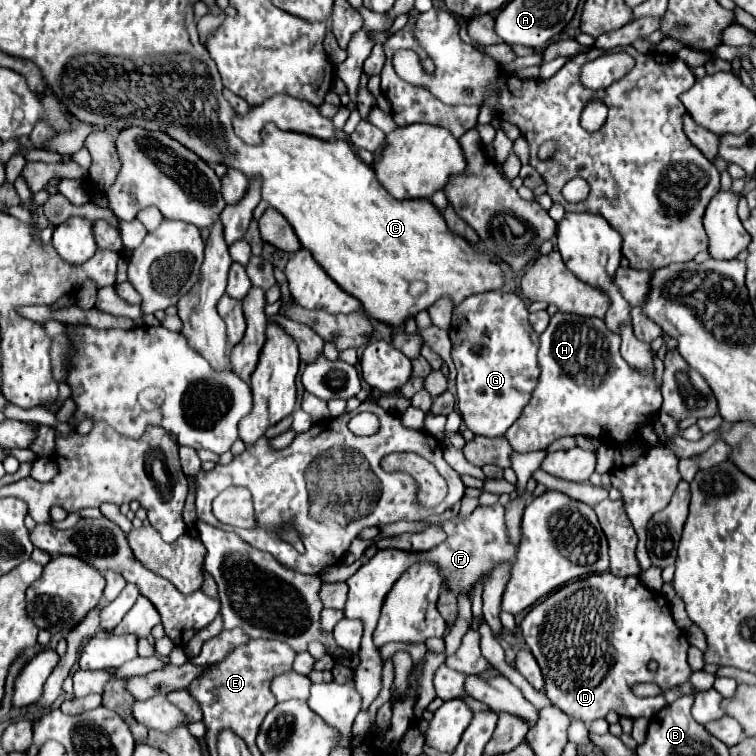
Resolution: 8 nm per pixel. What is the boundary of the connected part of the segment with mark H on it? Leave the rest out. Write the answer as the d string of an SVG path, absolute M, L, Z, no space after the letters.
M556 313L558 317L550 319L548 329L540 335L540 379L538 387L522 411L520 419L504 433L514 451L538 451L546 449L552 441L560 437L576 437L586 435L600 439L612 447L626 447L634 441L638 429L644 421L656 413L662 405L662 395L654 375L642 375L632 369L620 355L620 335L612 333L602 319L598 317L582 317L574 313Z

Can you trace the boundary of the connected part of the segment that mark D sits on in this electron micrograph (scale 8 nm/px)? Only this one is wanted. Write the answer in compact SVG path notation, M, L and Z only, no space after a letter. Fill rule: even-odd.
M594 573L584 579L572 581L562 589L548 595L542 603L534 605L520 623L522 637L536 657L548 699L562 709L570 719L590 723L598 717L606 717L608 711L616 711L620 717L652 717L666 701L660 699L638 699L632 693L634 683L656 683L662 691L686 683L692 675L688 665L690 643L682 635L682 629L672 619L670 605L662 593L654 595L646 589L638 577L616 577L612 573ZM648 661L658 661L658 671L648 671Z

